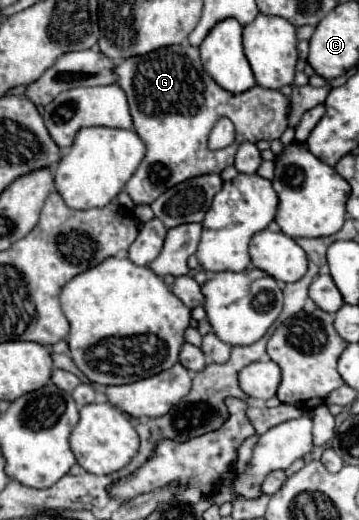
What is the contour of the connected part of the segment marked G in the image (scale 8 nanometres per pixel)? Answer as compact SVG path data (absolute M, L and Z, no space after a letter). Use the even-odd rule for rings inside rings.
M177 44L153 50L145 56L133 56L117 64L117 84L125 90L135 132L147 146L147 154L125 192L131 200L141 204L153 204L167 188L209 172L223 172L233 164L235 152L241 142L277 140L287 130L289 98L277 90L253 86L243 94L229 94L219 88L215 80L203 70L199 62L199 48L191 44ZM219 118L231 118L237 136L235 142L223 150L209 150L207 136Z

